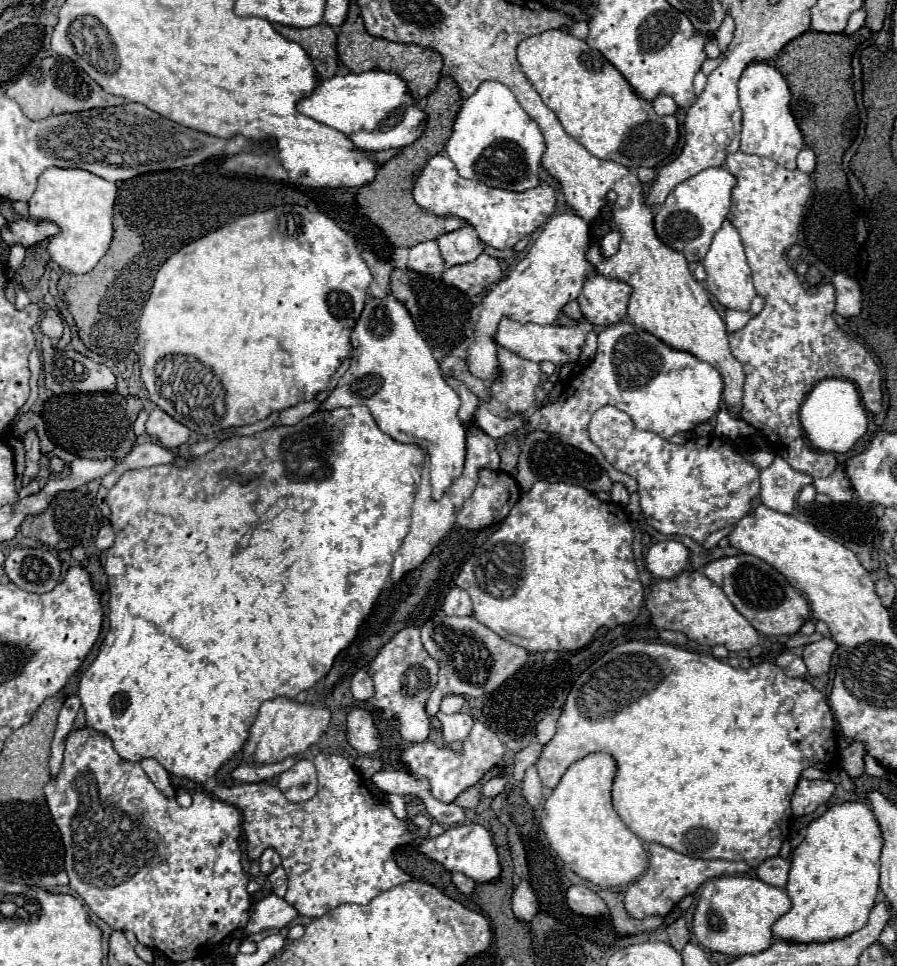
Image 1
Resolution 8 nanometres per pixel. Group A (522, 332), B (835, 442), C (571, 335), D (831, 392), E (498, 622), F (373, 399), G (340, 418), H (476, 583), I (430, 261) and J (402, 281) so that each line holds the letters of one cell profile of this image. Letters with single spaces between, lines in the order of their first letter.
A C
B D
E H
F
G
I
J

